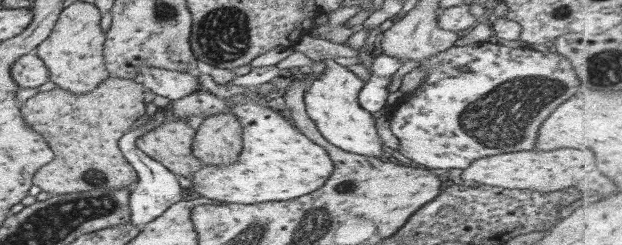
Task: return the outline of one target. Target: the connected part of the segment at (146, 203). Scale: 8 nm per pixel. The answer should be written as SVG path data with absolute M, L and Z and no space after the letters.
M165 107L157 108L143 124L136 126L136 128L132 128L130 132L126 132L126 134L118 140L120 152L124 154L124 158L126 158L137 174L137 181L129 190L129 201L127 202L129 210L128 222L134 223L135 226L142 226L151 222L154 218L160 216L171 204L181 199L180 187L183 181L179 179L177 175L172 174L167 168L160 166L150 159L149 156L146 156L134 144L138 136L142 136L142 134L146 134L148 130L152 130L152 128L164 124L166 121L162 113L164 109Z

